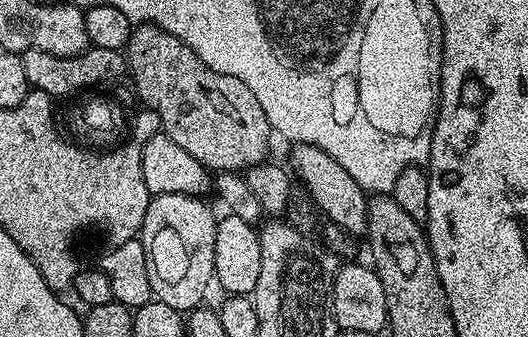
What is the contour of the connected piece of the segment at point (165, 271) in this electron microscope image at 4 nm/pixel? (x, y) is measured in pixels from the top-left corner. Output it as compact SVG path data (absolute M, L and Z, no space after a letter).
M190 193L154 195L143 220L141 240L154 300L180 311L200 308L215 276L217 213L203 200Z

